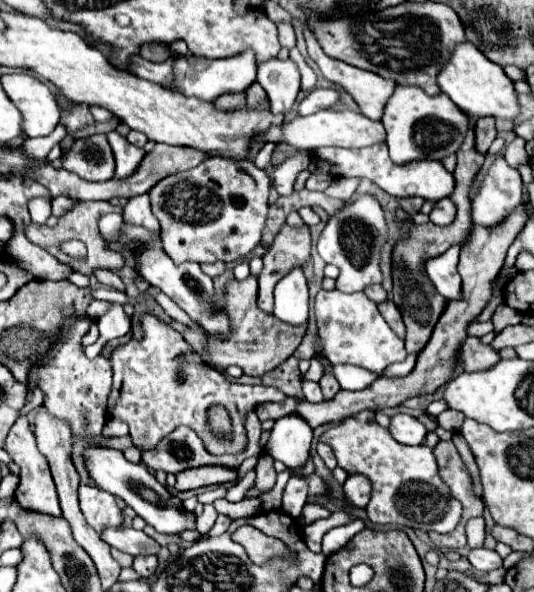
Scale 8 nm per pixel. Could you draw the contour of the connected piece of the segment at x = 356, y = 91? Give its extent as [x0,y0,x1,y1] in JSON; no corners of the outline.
[305,27,397,121]

